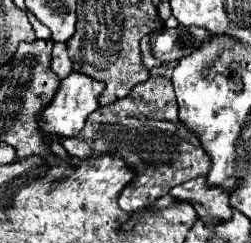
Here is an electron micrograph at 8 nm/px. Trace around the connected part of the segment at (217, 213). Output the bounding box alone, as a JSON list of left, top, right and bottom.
[169,177,232,225]

